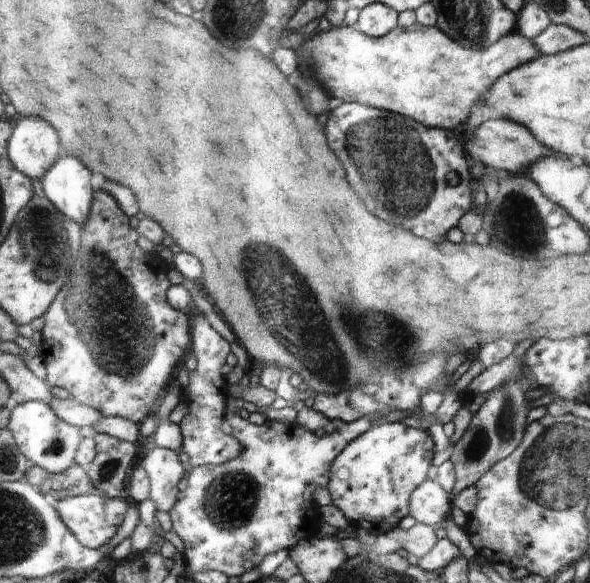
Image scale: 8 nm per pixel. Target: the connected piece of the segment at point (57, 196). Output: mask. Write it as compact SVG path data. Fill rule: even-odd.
M68 154L59 156L53 164L53 172L41 181L47 200L65 216L72 218L80 228L85 230L92 216L93 190L91 190L91 172L78 158Z

